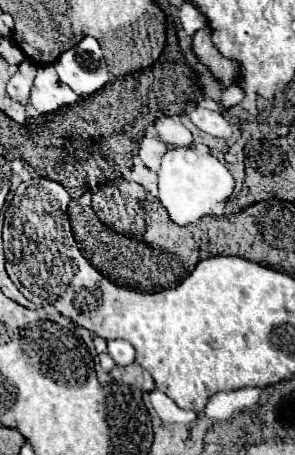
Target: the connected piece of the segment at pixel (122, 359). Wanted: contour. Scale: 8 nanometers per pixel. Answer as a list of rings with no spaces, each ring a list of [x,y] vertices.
[[[108,341],[108,355],[122,367],[136,361],[136,351],[128,341]]]

